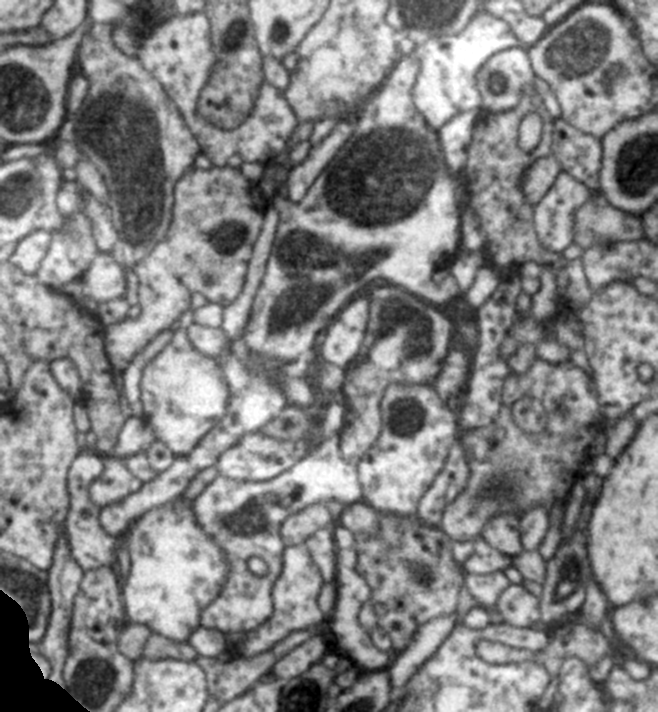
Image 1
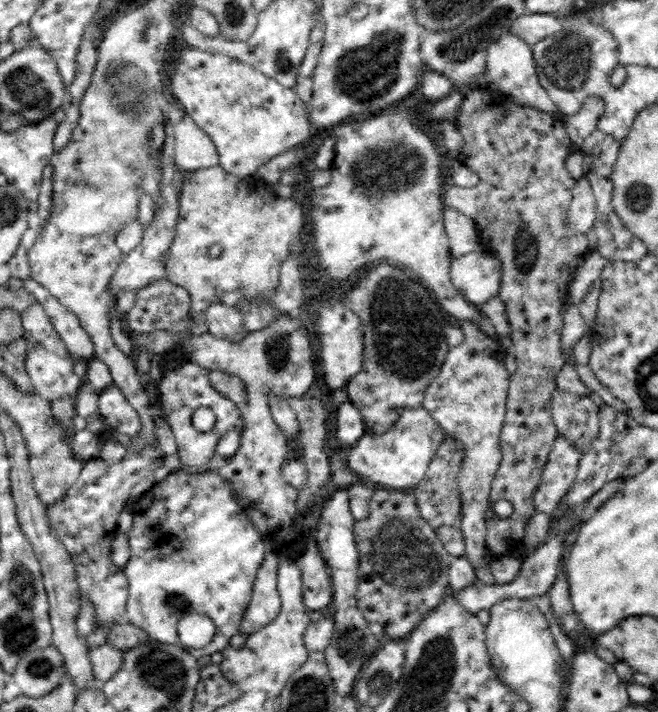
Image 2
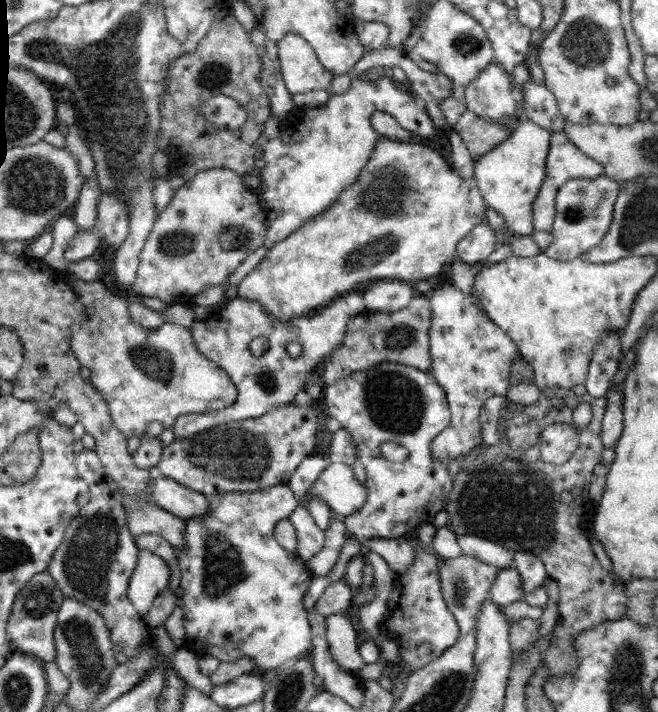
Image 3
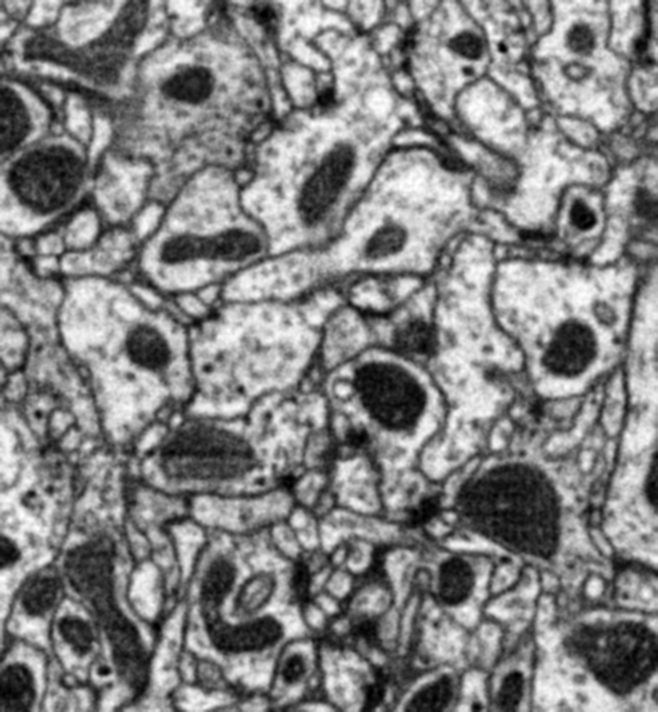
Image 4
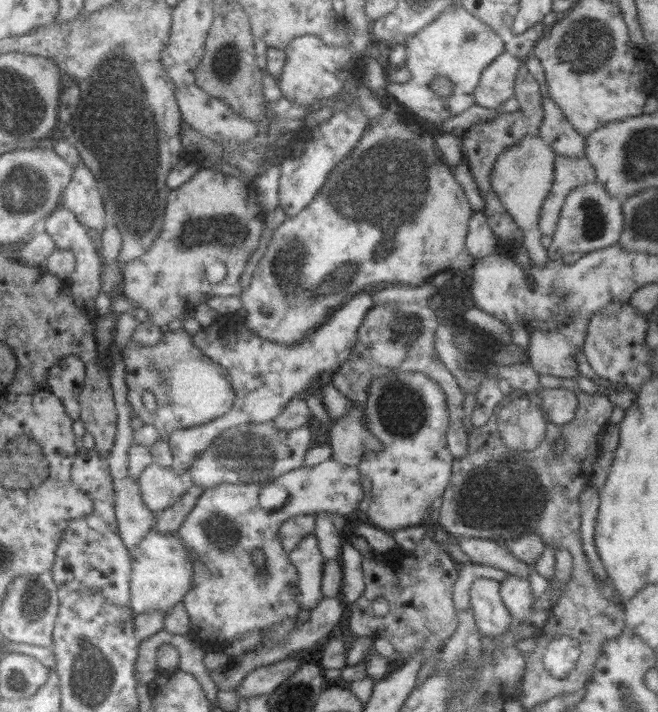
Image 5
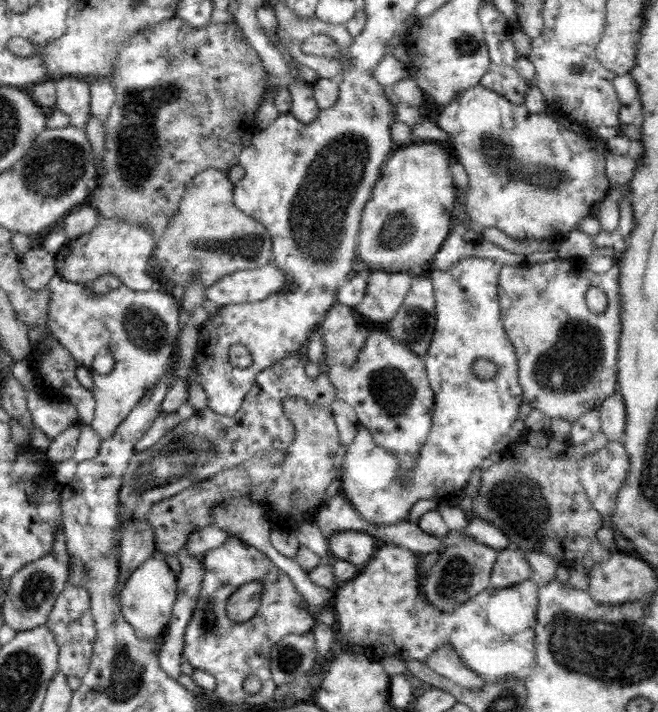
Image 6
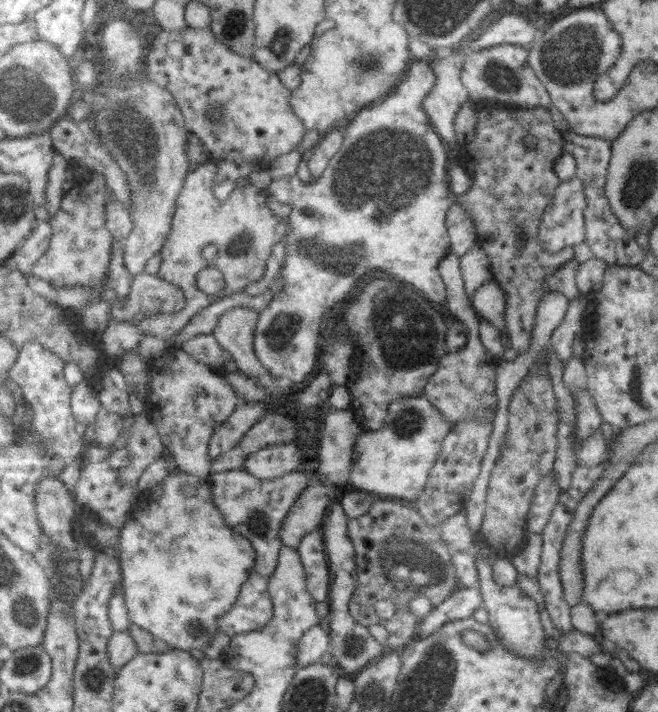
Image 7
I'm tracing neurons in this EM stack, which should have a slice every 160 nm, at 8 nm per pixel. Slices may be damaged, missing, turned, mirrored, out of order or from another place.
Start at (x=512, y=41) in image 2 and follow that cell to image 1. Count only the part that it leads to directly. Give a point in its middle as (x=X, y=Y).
(x=501, y=82)

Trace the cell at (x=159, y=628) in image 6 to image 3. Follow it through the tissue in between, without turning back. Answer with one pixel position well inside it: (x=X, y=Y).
(x=152, y=577)

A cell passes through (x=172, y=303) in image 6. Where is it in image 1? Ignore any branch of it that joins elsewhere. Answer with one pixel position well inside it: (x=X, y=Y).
(x=185, y=393)

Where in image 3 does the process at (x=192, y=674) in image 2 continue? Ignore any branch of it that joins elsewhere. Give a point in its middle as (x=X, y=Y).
(x=198, y=711)

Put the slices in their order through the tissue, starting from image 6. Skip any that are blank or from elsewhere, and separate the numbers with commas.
6, 4, 3, 5, 1, 7, 2

